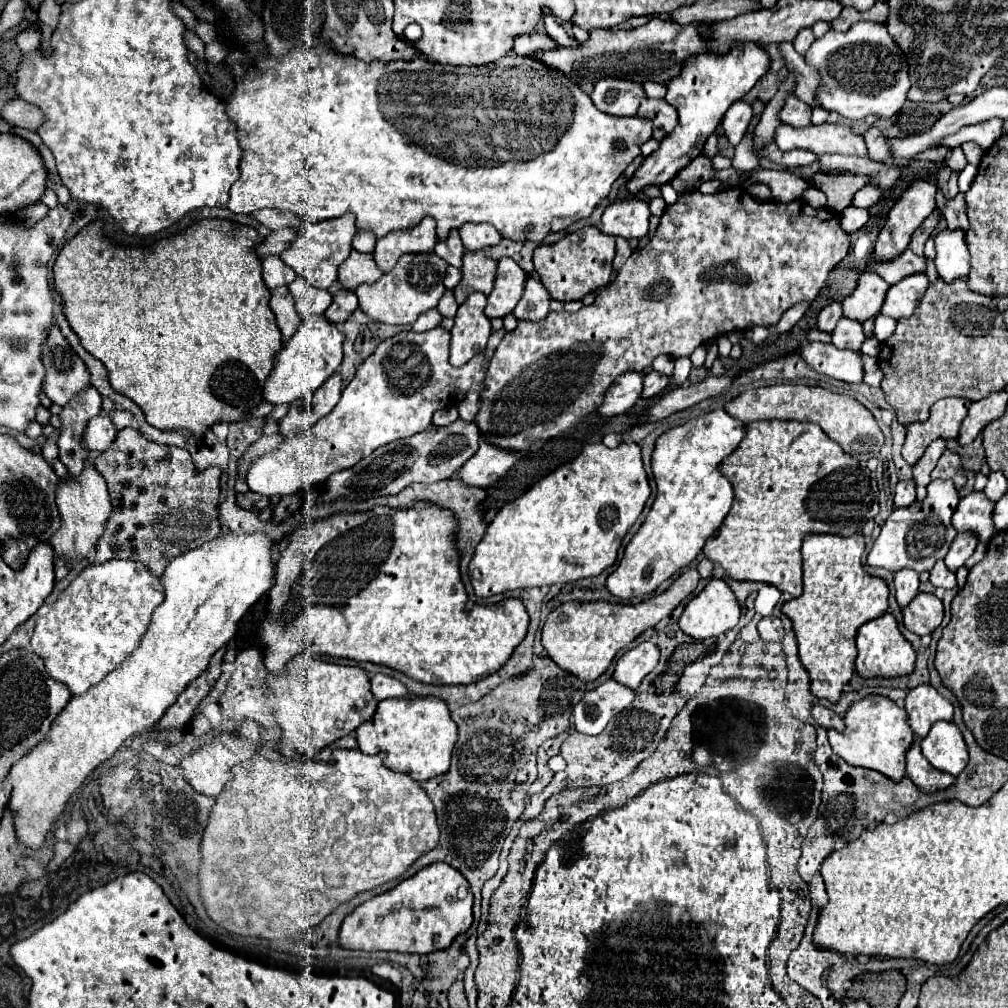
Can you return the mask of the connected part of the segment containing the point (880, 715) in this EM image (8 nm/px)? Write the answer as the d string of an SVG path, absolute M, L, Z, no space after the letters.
M869 696L865 700L855 702L845 714L845 730L843 732L829 730L827 734L833 752L839 754L847 764L877 770L891 778L893 782L899 782L907 776L905 754L915 740L915 732L907 724L907 712L889 698Z

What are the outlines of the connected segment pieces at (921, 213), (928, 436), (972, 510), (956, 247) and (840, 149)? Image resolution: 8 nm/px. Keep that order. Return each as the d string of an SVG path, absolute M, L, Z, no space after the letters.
M921 180L921 184L913 184L913 188L909 188L909 192L901 194L901 200L897 200L897 204L891 208L887 222L883 226L883 230L877 236L875 242L875 250L873 250L873 260L875 262L889 262L895 260L897 256L901 256L901 252L907 250L913 232L923 224L923 220L937 208L935 204L935 194L937 194L937 186L929 180Z
M943 398L933 404L931 416L925 422L913 422L907 426L907 440L903 444L903 458L907 464L915 466L923 456L925 448L937 440L957 438L963 418L967 416L969 400L961 398Z
M971 492L959 500L953 514L953 528L957 532L971 532L987 544L993 536L997 536L997 528L991 518L993 508L995 504L987 500L983 492Z
M949 230L939 232L935 236L935 250L937 250L935 264L937 264L939 276L947 284L969 276L971 256L965 246L965 238L961 234L949 232Z
M825 122L821 126L811 124L811 126L803 126L803 128L793 128L793 126L787 126L787 124L779 124L775 128L773 140L779 146L779 150L805 148L805 150L817 152L819 156L827 154L827 152L865 156L863 136L855 134L845 124Z

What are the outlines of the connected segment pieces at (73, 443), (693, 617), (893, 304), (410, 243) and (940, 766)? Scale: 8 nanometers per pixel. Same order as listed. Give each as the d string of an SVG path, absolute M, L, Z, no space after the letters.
M93 386L73 396L73 400L69 400L69 404L59 414L63 424L57 440L59 460L75 478L91 462L91 452L83 446L83 432L87 428L87 422L97 414L101 414L101 394Z
M713 578L689 600L679 618L679 628L697 640L721 636L739 622L739 614L741 608L733 590L727 582Z
M925 274L907 276L905 280L901 280L901 284L893 284L885 296L885 304L883 304L881 314L889 316L893 320L913 316L927 286L929 286L929 280Z
M425 218L419 222L417 228L407 230L395 230L389 236L377 240L373 258L377 266L383 272L391 272L397 264L401 254L417 254L417 252L429 252L437 244L435 236L435 220Z
M953 722L933 724L929 736L921 742L921 750L933 768L951 776L959 776L969 762L965 740Z

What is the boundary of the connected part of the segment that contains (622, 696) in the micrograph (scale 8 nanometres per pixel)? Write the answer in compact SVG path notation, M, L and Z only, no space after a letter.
M613 678L601 686L585 692L573 708L573 726L581 734L597 736L605 730L607 722L633 702L633 690L617 684Z

